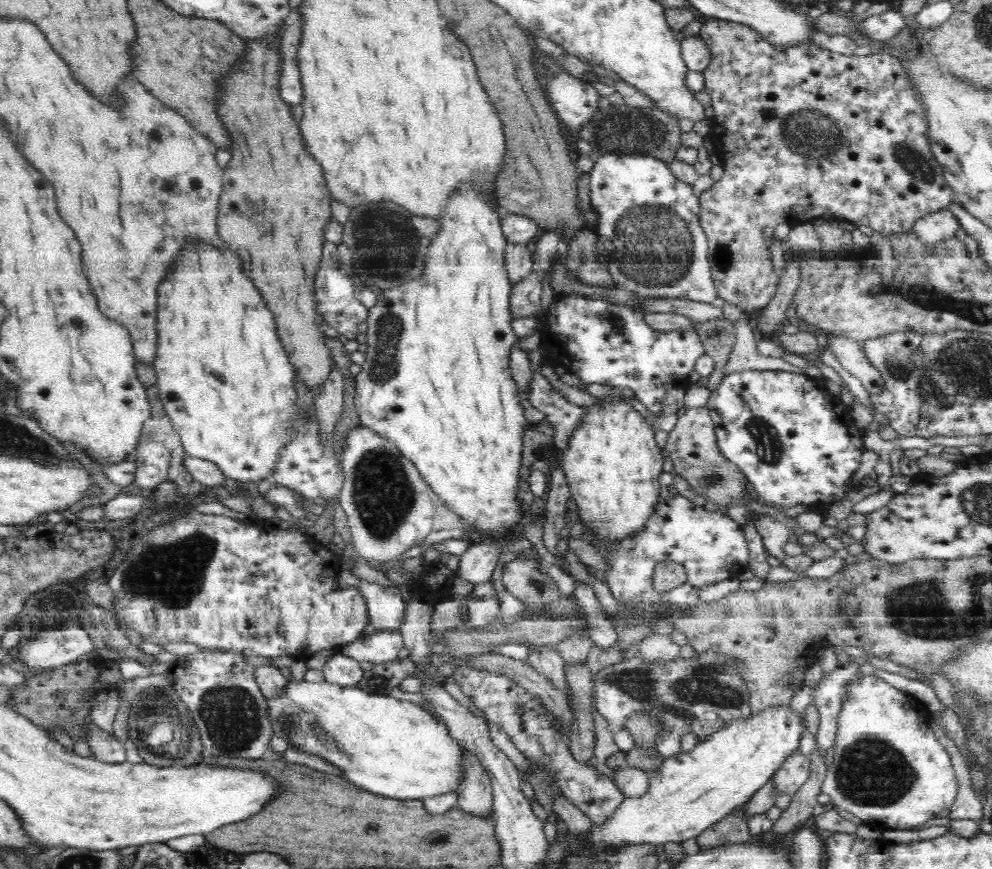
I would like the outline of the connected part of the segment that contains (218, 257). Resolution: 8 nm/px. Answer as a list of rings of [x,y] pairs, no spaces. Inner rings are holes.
[[[188,238],[188,243],[181,248],[180,254],[174,258],[174,266],[169,268],[168,274],[161,280],[157,290],[157,356],[153,360],[156,372],[157,387],[160,399],[164,405],[165,415],[170,417],[174,430],[180,435],[181,445],[190,457],[198,457],[214,462],[220,468],[224,477],[242,483],[259,484],[264,479],[271,479],[276,471],[276,458],[280,456],[281,447],[288,442],[288,422],[292,422],[293,415],[297,414],[297,393],[294,389],[294,366],[290,363],[283,344],[279,340],[272,311],[267,307],[255,283],[243,273],[242,262],[234,250],[228,248],[222,252],[205,242],[193,242]]]

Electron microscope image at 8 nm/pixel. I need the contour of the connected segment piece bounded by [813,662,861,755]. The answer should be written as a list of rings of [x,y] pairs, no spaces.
[[[846,663],[824,674],[814,690],[814,705],[820,714],[817,746],[822,755],[834,744],[838,726],[838,714],[844,704],[845,683],[860,678],[858,665]]]

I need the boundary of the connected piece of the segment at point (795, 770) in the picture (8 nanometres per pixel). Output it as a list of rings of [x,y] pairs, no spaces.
[[[796,749],[782,765],[776,769],[775,792],[786,792],[792,796],[810,777],[811,769],[809,757],[805,757],[799,749]]]

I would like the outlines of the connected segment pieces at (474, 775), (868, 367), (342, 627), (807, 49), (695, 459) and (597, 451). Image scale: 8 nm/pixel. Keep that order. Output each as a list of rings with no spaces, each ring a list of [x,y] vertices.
[[[471,751],[463,758],[463,778],[459,782],[458,806],[476,816],[490,816],[493,810],[493,788],[480,759]]]
[[[829,335],[827,348],[834,353],[844,369],[862,381],[870,395],[881,393],[880,390],[885,386],[885,382],[865,357],[862,341],[854,341],[840,335]]]
[[[188,513],[187,517],[175,518],[171,522],[162,524],[150,530],[146,536],[138,537],[131,542],[130,548],[123,554],[122,560],[115,571],[108,577],[107,585],[114,597],[114,617],[118,626],[123,630],[134,630],[141,634],[144,641],[154,644],[167,642],[193,642],[201,648],[224,648],[226,651],[235,651],[242,656],[312,656],[318,652],[326,652],[338,645],[345,645],[358,641],[363,636],[363,630],[370,623],[369,613],[358,586],[338,586],[336,570],[330,568],[329,554],[314,540],[310,540],[300,530],[292,530],[284,524],[279,524],[273,530],[266,530],[266,526],[258,526],[255,522],[240,521],[225,515],[212,513]]]
[[[706,18],[701,24],[699,37],[710,50],[711,59],[708,66],[703,70],[705,77],[705,91],[711,96],[711,106],[715,112],[714,121],[724,126],[711,126],[706,139],[710,140],[716,156],[722,160],[722,180],[714,182],[710,189],[702,192],[699,196],[701,211],[700,224],[707,235],[709,244],[709,262],[711,275],[715,289],[721,302],[727,301],[736,305],[743,312],[757,312],[766,308],[771,298],[775,296],[781,272],[778,271],[770,260],[768,248],[774,234],[774,228],[782,222],[791,226],[798,222],[810,223],[812,219],[831,214],[836,220],[847,220],[858,226],[870,226],[872,230],[888,235],[897,235],[908,232],[920,218],[928,213],[948,208],[951,204],[958,204],[956,193],[945,181],[944,168],[936,161],[932,153],[929,141],[929,129],[925,124],[924,110],[921,108],[920,98],[896,57],[888,53],[872,53],[871,55],[843,55],[833,52],[825,47],[819,47],[815,43],[810,45],[798,43],[796,46],[770,43],[760,36],[748,25],[725,21],[722,19]]]
[[[706,407],[688,409],[668,434],[665,450],[674,467],[672,474],[686,480],[694,492],[718,506],[742,505],[746,500],[752,499],[746,489],[745,475],[720,452],[720,447],[716,444],[716,426]]]
[[[623,397],[601,399],[604,403],[585,408],[581,422],[576,430],[572,430],[572,438],[568,438],[568,446],[562,452],[560,466],[566,476],[572,500],[578,508],[582,524],[588,530],[599,530],[604,546],[608,542],[616,542],[620,538],[628,538],[636,534],[644,526],[644,522],[654,513],[661,485],[659,477],[664,473],[662,453],[654,440],[656,429],[652,427]]]

